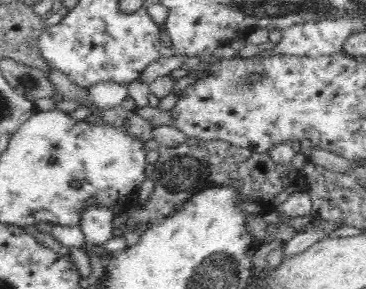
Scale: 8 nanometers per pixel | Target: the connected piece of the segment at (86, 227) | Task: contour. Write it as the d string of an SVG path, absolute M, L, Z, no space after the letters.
M90 207L81 222L81 230L85 235L85 243L89 249L110 244L114 238L115 214L104 207Z

